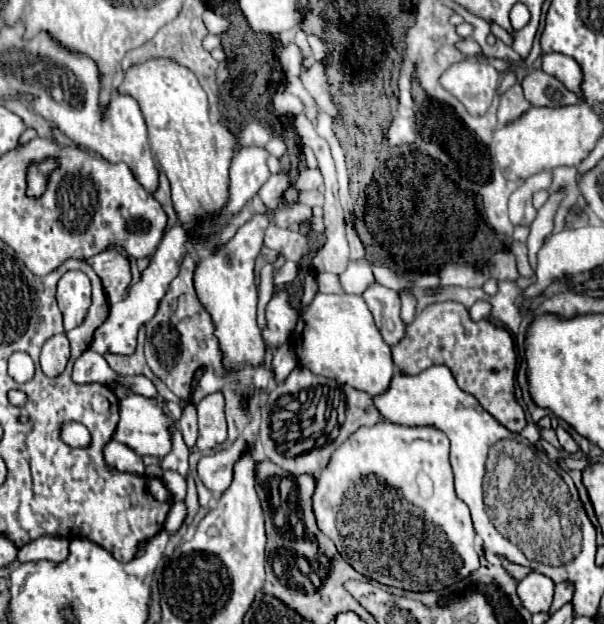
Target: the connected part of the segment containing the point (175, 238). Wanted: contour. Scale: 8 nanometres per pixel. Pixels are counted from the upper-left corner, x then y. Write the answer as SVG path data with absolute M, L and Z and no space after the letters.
M176 223L160 241L154 257L150 259L148 267L142 271L142 277L138 283L130 285L130 289L126 291L126 297L120 303L110 305L110 313L108 319L96 329L94 339L90 349L96 353L114 353L114 355L132 355L136 349L136 335L140 331L140 327L150 321L158 309L160 299L164 297L170 281L178 275L178 267L184 259L184 243L188 241L188 233L180 227L180 223Z

